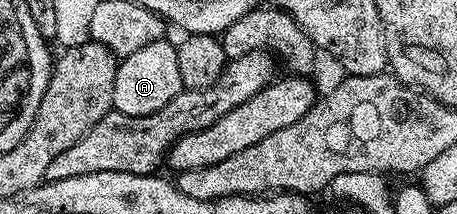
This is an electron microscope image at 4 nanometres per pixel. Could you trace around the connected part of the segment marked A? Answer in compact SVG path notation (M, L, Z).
M164 38L157 42L149 42L149 46L141 46L141 50L133 50L133 54L122 57L118 61L113 82L112 109L130 116L144 116L161 110L168 102L173 102L179 92L184 91L181 82L181 70L177 63L177 47Z

